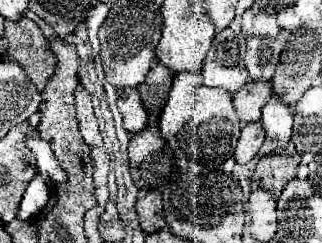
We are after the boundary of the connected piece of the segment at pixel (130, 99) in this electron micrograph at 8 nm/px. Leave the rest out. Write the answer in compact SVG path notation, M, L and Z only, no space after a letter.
M125 88L117 100L117 108L123 114L123 128L127 132L137 134L147 126L147 114L137 88Z

